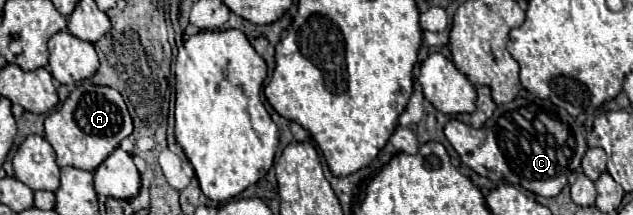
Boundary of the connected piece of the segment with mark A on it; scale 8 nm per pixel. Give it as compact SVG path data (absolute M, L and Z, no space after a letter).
M77 85L67 101L49 113L45 119L45 139L57 153L59 167L77 167L85 171L95 171L107 155L119 147L119 143L133 131L133 121L129 117L127 105L119 91L113 87L99 85Z

